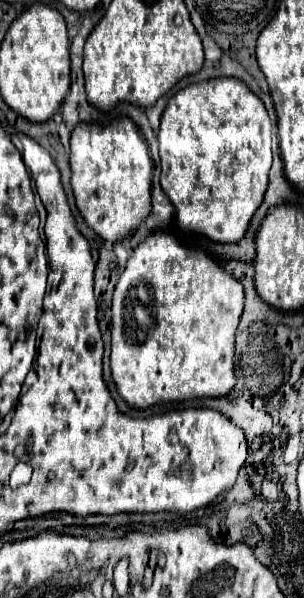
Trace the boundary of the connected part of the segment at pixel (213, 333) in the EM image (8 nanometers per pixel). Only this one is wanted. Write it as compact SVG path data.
M157 231L141 241L119 277L113 295L111 373L121 397L139 409L193 397L227 395L235 385L233 349L243 311L243 285L203 249L187 247L173 235Z

